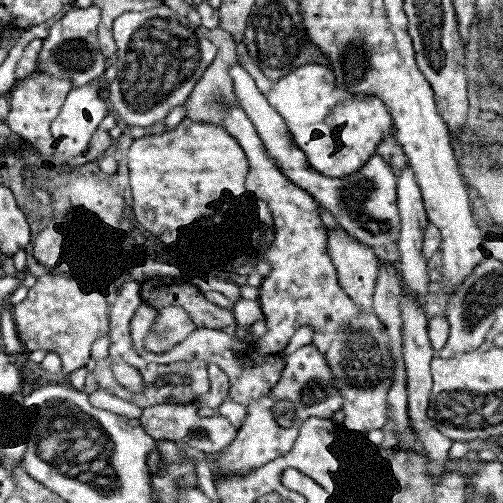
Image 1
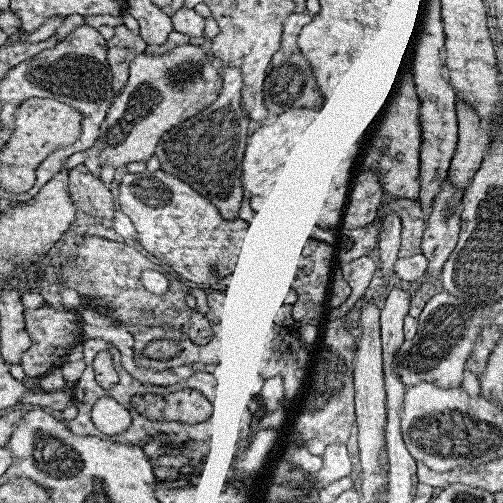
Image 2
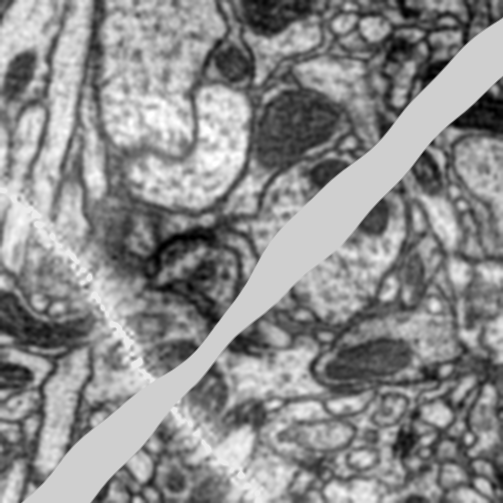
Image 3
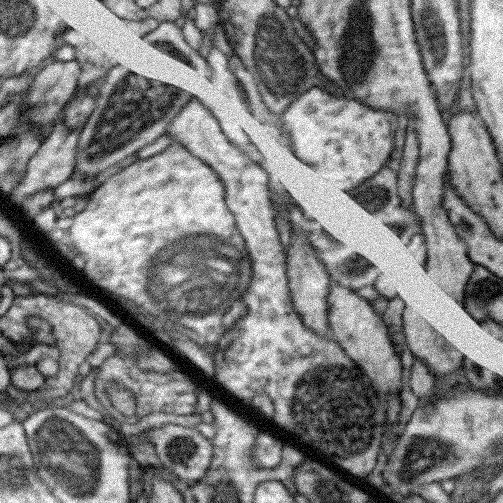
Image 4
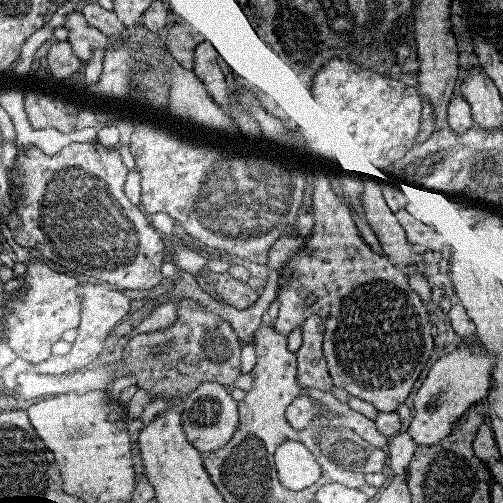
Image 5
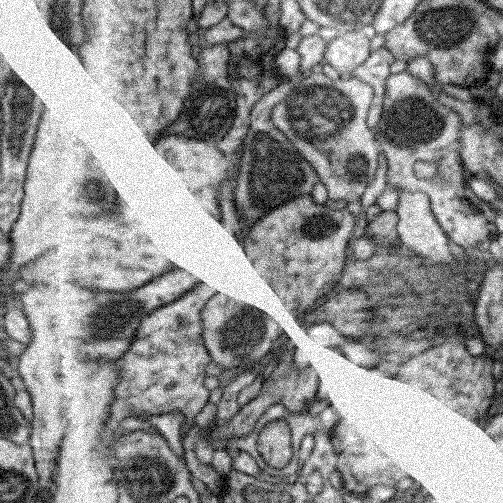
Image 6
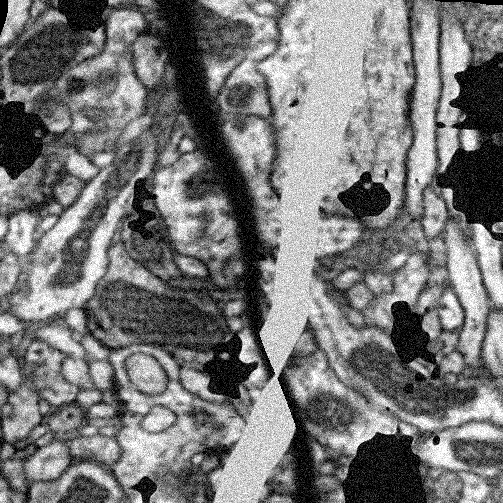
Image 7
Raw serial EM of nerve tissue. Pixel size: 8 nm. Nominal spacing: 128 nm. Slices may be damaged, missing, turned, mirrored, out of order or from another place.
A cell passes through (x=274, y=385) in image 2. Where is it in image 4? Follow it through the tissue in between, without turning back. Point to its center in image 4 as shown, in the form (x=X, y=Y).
(x=328, y=407)

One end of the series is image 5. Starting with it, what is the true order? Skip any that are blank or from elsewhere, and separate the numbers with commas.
5, 4, 1, 6, 2, 3, 7

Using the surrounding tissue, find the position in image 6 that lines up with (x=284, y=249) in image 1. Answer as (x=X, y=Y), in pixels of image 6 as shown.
(x=184, y=355)

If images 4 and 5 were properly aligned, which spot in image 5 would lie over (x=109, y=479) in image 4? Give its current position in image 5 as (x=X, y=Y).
(x=117, y=457)

